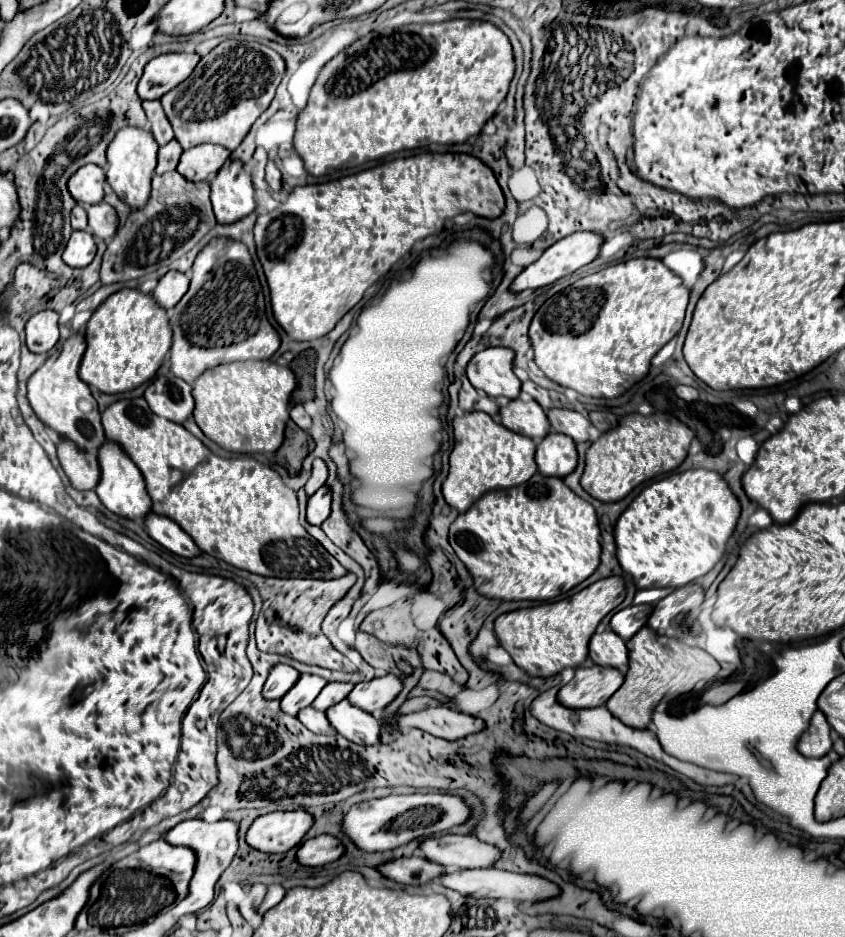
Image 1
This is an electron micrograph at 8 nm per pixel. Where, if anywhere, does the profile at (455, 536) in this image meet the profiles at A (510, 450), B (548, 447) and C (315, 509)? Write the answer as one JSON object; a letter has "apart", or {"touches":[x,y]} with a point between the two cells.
{"A":{"touches":[498,489]},"B":{"touches":[549,475]},"C":"apart"}

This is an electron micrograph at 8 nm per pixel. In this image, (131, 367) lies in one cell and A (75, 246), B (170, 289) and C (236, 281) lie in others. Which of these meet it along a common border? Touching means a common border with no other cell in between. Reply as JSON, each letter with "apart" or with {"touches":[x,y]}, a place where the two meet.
{"A":"apart","B":{"touches":[158,304]},"C":{"touches":[172,334]}}

